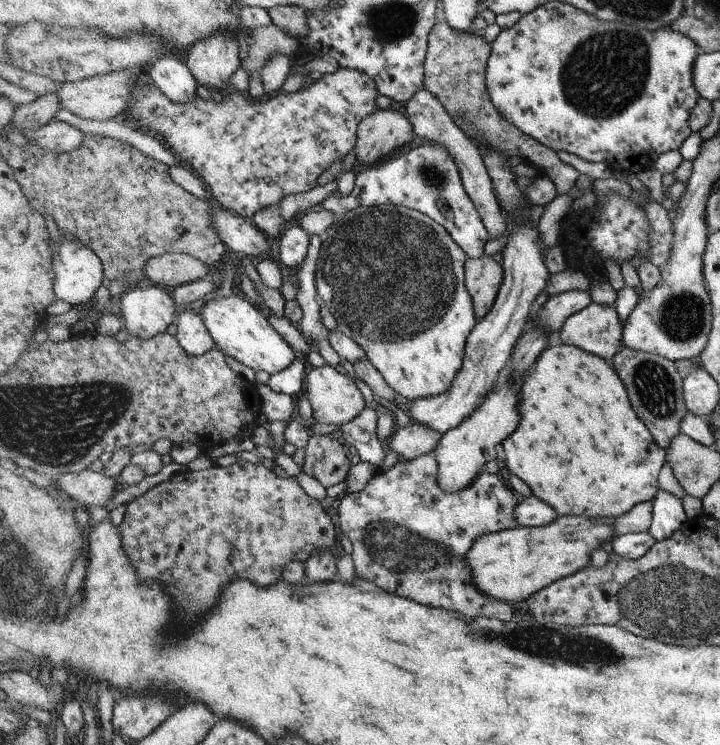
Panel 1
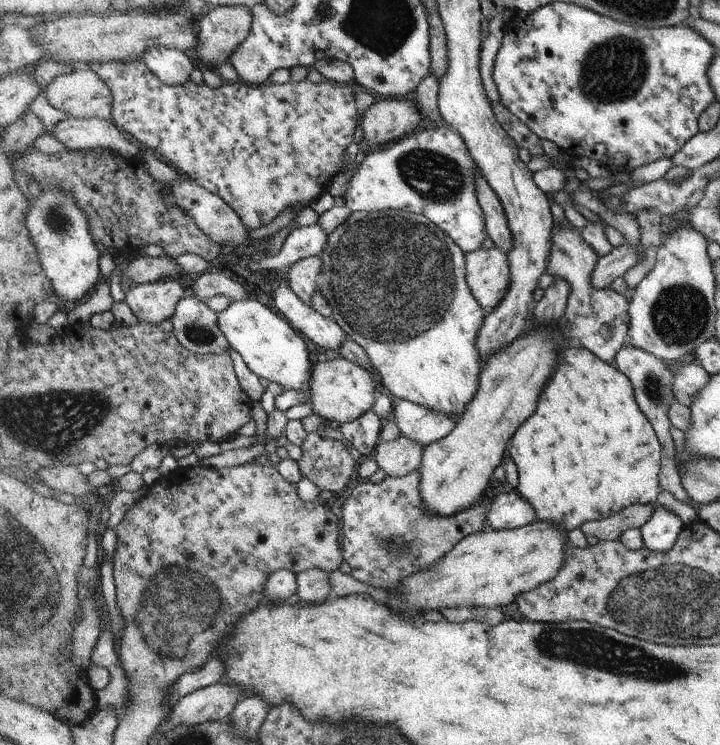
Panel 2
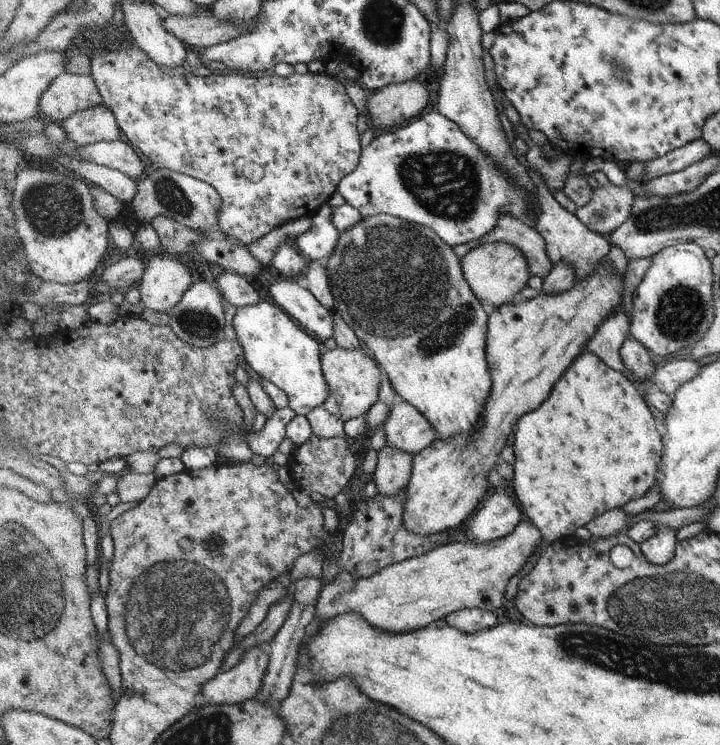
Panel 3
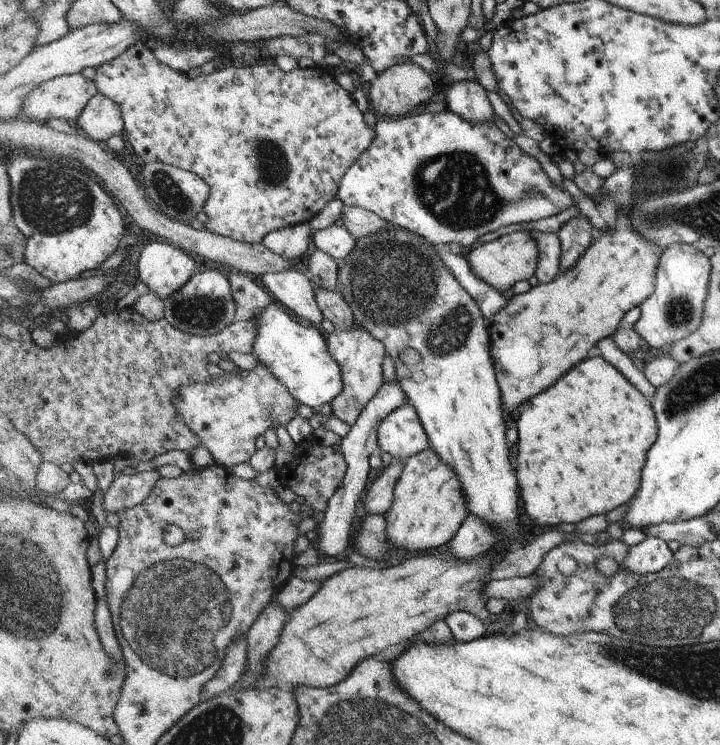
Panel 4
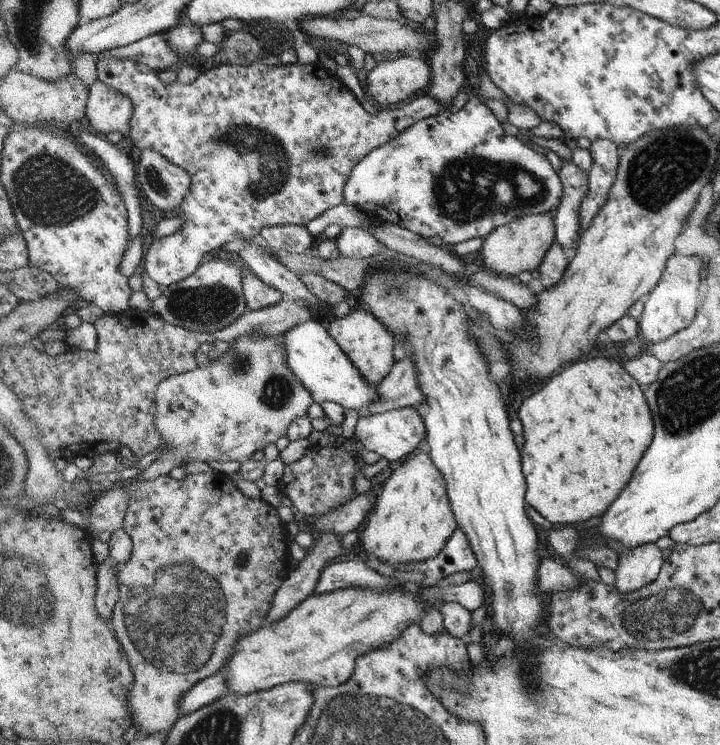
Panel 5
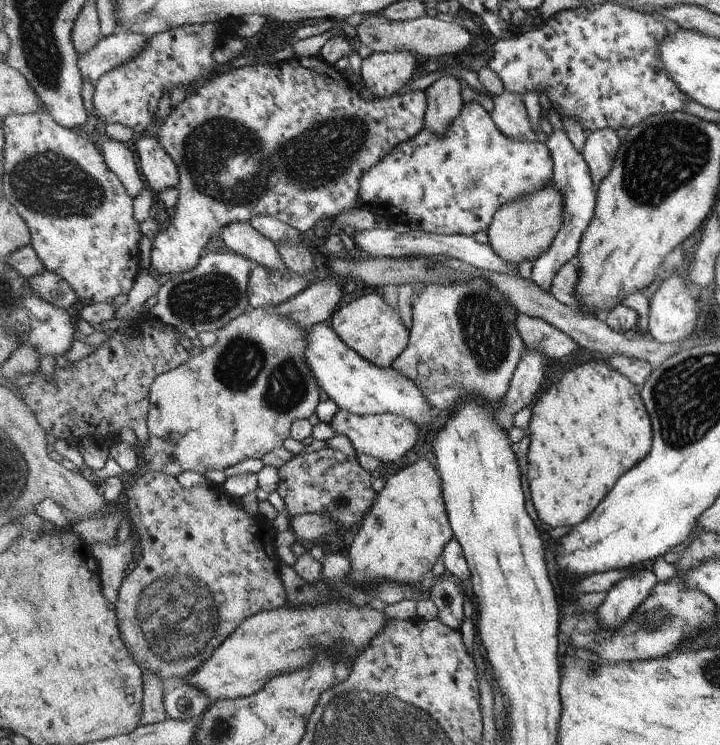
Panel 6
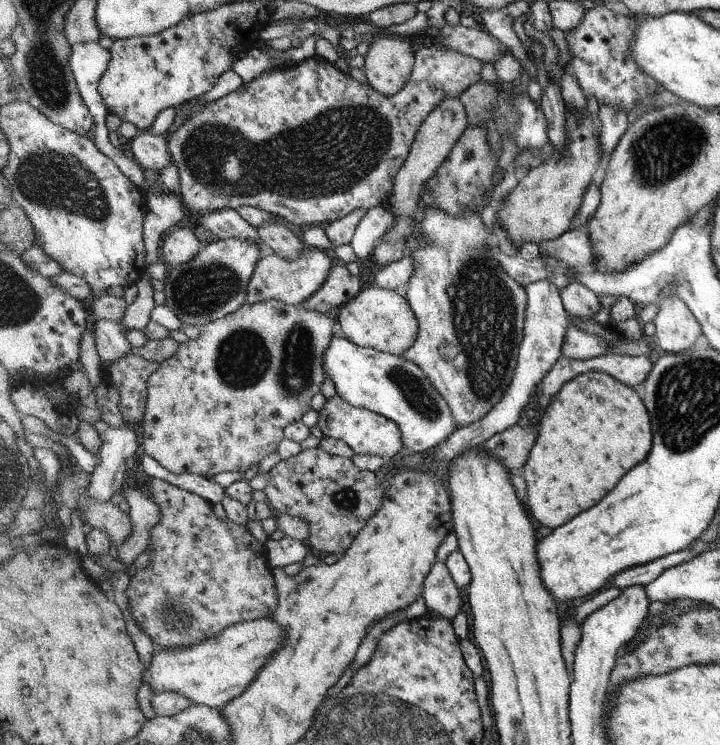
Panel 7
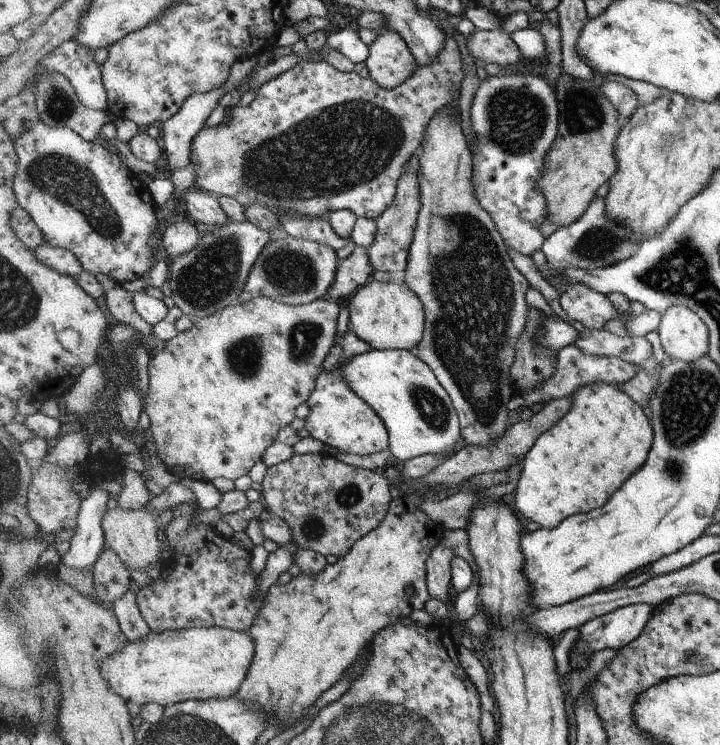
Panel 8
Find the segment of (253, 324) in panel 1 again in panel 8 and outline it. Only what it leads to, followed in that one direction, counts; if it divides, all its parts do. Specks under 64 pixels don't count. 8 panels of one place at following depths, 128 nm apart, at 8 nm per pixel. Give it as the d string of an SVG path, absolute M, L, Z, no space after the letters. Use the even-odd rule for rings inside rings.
M370 349L348 359L343 364L342 374L348 386L383 419L390 432L389 450L396 458L406 462L427 454L454 454L455 446L462 441L459 413L431 367L420 357L406 349Z

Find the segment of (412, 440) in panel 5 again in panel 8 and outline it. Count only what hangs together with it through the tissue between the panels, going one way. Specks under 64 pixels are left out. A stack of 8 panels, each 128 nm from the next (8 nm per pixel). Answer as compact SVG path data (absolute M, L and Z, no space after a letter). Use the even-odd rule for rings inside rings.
M347 330L346 336L340 341L343 348L340 362L332 372L327 373L322 368L319 370L319 378L315 382L315 389L308 402L311 412L306 418L304 427L310 432L310 436L317 438L324 445L334 446L339 451L360 456L385 452L390 446L390 432L387 430L386 424L379 414L376 414L376 411L348 386L346 378L342 374L343 364L348 359L357 354L366 353L372 348L350 330Z

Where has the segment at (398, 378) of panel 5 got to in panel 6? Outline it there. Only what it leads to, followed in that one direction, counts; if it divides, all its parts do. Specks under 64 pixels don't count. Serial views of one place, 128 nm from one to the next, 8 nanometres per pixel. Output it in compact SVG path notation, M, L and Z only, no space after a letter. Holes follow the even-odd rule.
M482 278L466 283L432 284L416 291L412 312L410 342L391 367L415 380L427 402L442 412L468 398L499 404L525 346L515 326L518 311L507 296Z

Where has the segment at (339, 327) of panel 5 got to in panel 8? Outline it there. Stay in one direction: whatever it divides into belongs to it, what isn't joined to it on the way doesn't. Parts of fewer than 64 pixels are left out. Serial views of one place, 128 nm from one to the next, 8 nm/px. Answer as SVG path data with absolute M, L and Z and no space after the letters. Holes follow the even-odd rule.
M400 279L389 283L368 280L345 302L349 312L348 330L354 331L372 349L412 350L423 340L426 314L417 294Z

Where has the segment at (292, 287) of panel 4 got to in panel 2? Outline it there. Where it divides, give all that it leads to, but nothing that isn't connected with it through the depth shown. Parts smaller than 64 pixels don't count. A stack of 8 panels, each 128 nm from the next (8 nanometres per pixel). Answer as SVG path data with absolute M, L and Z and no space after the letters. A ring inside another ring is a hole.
M280 286L274 292L273 304L314 345L338 351L347 338L333 318L322 316L312 306L300 301L289 286Z

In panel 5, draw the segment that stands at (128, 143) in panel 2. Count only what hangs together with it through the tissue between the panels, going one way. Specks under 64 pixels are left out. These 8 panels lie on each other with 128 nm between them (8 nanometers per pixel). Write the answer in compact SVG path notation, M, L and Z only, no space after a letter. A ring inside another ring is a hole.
M102 81L92 87L87 118L98 134L120 132L128 136L134 114L135 103L128 95Z

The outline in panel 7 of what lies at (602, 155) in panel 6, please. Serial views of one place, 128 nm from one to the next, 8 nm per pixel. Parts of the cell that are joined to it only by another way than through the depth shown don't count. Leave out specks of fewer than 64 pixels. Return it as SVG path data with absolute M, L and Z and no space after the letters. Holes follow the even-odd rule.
M600 105L598 120L602 122L602 125L599 130L599 145L602 147L603 154L611 154L616 148L618 141L630 124L627 116L628 114L612 107Z

